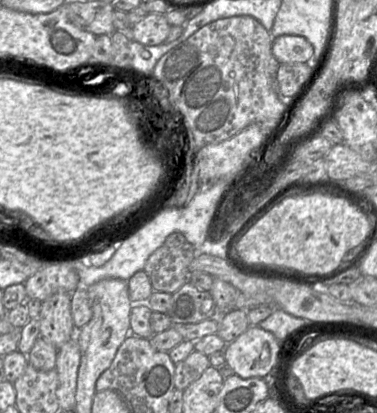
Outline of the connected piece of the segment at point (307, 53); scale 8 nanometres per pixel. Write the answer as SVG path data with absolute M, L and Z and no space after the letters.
M281 35L274 38L272 54L279 64L306 63L313 56L313 46L299 35Z

